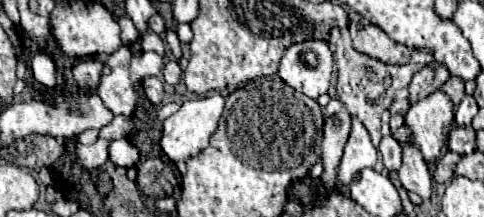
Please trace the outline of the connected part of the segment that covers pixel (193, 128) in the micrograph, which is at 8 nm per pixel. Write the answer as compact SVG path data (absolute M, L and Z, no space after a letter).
M210 96L210 98L198 98L198 100L184 102L180 110L172 114L170 118L166 118L162 124L162 138L160 138L162 152L166 152L166 156L176 164L198 156L208 146L208 138L216 130L218 118L222 116L222 108L224 108L222 96Z

